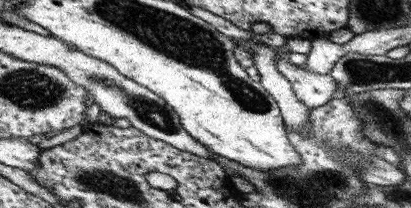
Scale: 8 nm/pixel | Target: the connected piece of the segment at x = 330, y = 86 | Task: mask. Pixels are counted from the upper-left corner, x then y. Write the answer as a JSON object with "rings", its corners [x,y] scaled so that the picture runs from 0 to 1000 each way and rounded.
{"rings":[[[681,269],[672,279],[672,332],[708,399],[720,476],[749,524],[796,500],[820,433],[820,404],[800,356],[747,346],[737,317],[710,313]]]}

